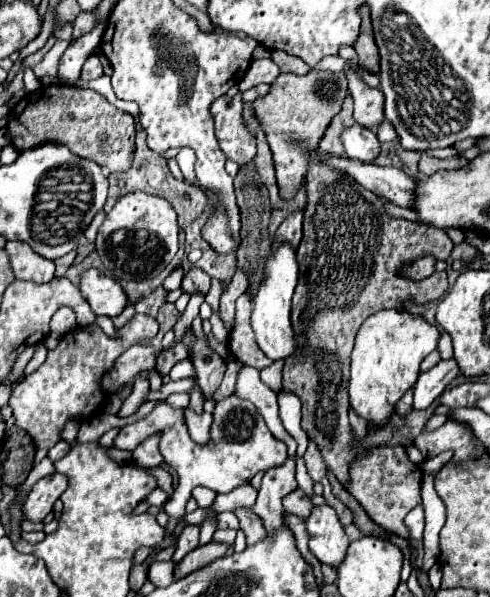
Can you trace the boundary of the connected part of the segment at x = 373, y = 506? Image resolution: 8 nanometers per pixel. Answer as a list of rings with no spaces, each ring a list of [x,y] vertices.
[[[373,447],[371,455],[355,461],[351,465],[351,483],[347,491],[361,503],[369,517],[383,529],[409,539],[409,531],[403,525],[405,515],[421,503],[421,481],[423,471],[419,465],[411,463],[405,447]]]

